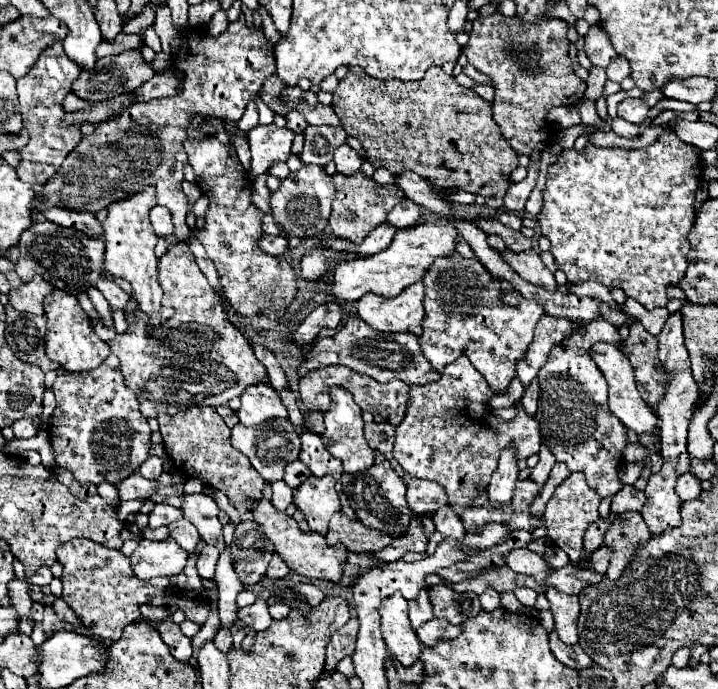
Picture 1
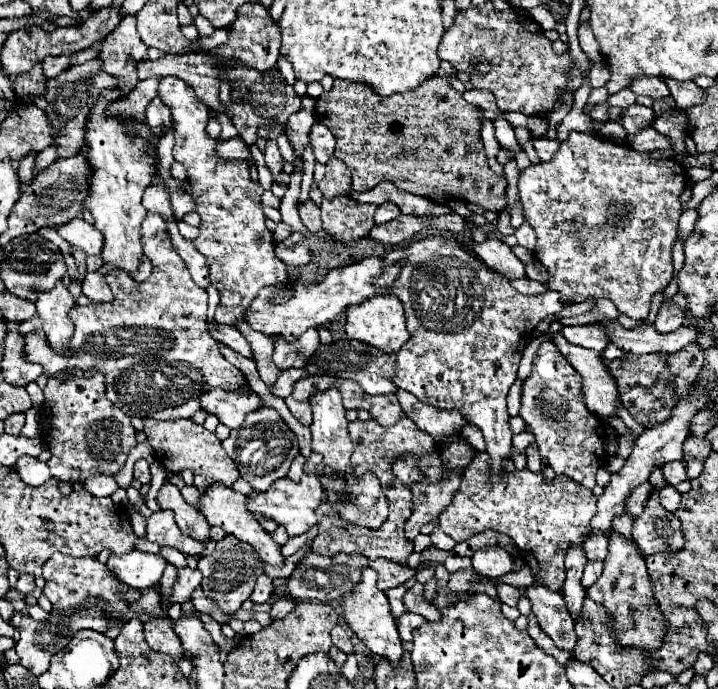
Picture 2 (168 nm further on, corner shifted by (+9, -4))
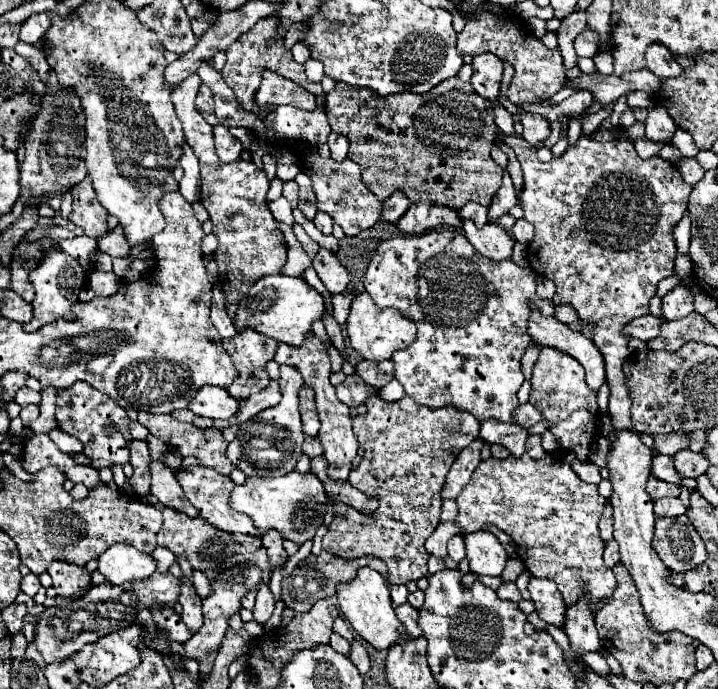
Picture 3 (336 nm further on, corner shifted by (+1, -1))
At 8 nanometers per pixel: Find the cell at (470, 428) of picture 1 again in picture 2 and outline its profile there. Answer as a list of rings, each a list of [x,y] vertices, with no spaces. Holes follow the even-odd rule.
[[[412,455],[404,457],[402,461],[396,461],[396,463],[392,465],[392,469],[394,469],[394,475],[396,475],[402,483],[406,483],[406,485],[418,483],[418,481],[424,479],[424,475],[422,475],[420,469],[416,467],[416,461],[414,461]]]

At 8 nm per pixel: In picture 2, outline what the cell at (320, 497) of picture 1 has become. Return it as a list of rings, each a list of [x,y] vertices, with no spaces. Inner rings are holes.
[[[302,475],[300,483],[294,483],[292,479],[284,477],[284,479],[274,481],[268,491],[262,491],[262,493],[252,491],[250,495],[246,495],[246,499],[248,499],[246,507],[254,517],[262,515],[266,519],[272,519],[274,523],[284,525],[286,533],[290,537],[294,537],[294,535],[306,533],[314,525],[314,521],[316,521],[314,511],[320,505],[320,499],[322,499],[322,485],[320,485],[316,475]]]

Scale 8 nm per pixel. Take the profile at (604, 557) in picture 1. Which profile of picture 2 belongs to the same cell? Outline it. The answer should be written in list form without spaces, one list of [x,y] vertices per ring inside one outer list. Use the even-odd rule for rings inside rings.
[[[594,531],[592,537],[588,537],[588,541],[584,543],[584,551],[586,551],[586,557],[590,561],[602,561],[608,553],[608,537],[604,531]]]

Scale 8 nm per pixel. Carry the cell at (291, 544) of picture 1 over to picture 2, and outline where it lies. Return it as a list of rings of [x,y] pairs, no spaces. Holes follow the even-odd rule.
[[[212,483],[212,487],[206,487],[206,493],[200,495],[198,511],[206,517],[208,525],[222,527],[228,535],[234,535],[236,539],[250,543],[250,545],[254,547],[254,551],[258,551],[258,555],[260,555],[260,559],[262,559],[264,563],[268,563],[268,565],[278,565],[278,567],[284,565],[284,557],[282,557],[282,553],[280,553],[280,547],[274,543],[274,539],[272,539],[270,533],[266,533],[264,529],[260,529],[256,517],[246,511],[246,499],[244,499],[242,493],[236,493],[236,491],[230,489],[230,487],[222,487],[220,483]]]

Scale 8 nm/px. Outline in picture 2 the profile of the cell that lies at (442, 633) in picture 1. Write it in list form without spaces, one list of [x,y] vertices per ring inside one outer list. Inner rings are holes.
[[[404,613],[402,617],[398,617],[396,625],[398,625],[400,639],[402,639],[404,643],[412,641],[412,631],[414,631],[416,627],[420,627],[422,623],[426,623],[426,621],[424,621],[420,615],[414,615],[414,613]]]

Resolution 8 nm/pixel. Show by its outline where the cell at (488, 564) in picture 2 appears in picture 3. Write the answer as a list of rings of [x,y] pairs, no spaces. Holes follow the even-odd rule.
[[[472,532],[464,536],[466,556],[470,560],[470,570],[480,576],[500,576],[508,554],[492,532]]]

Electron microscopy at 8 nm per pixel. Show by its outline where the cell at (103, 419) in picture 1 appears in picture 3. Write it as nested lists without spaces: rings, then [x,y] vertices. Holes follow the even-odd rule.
[[[74,382],[70,388],[58,392],[56,420],[60,430],[76,436],[84,444],[84,454],[94,462],[94,468],[100,470],[114,464],[126,464],[130,460],[128,444],[132,442],[132,436],[126,410],[120,408],[108,394],[94,390],[90,384]]]

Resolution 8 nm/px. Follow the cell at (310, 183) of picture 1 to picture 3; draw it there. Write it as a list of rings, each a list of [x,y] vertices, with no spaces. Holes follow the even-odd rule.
[[[316,212],[316,218],[314,218],[314,226],[322,232],[322,234],[332,234],[332,218],[326,214],[326,212]]]

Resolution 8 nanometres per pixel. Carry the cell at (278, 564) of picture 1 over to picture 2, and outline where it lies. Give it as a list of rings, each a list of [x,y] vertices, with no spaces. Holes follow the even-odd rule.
[[[260,575],[260,577],[256,579],[254,591],[252,591],[252,595],[250,595],[250,601],[252,601],[254,605],[260,605],[260,603],[266,603],[266,601],[270,599],[270,595],[272,595],[272,579],[266,577],[266,575]]]

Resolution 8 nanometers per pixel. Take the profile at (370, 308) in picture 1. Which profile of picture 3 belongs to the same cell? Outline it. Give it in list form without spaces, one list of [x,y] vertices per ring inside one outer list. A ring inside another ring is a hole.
[[[362,292],[354,298],[352,308],[350,308],[350,316],[346,320],[346,330],[348,330],[348,338],[350,338],[352,348],[356,348],[362,354],[362,358],[374,360],[374,362],[390,360],[396,350],[404,350],[406,346],[410,346],[416,336],[416,326],[410,318],[406,318],[396,308],[380,310],[368,292]]]

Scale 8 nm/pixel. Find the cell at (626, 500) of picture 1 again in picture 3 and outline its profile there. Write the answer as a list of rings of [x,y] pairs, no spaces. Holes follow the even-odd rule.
[[[654,476],[648,478],[648,484],[646,484],[646,492],[652,500],[658,500],[658,498],[664,498],[664,496],[678,496],[680,490],[676,484],[670,484],[670,482],[664,482],[664,480],[658,480]]]

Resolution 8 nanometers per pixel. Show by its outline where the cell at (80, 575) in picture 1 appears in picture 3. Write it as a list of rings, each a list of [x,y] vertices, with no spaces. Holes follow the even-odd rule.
[[[54,560],[48,568],[48,574],[52,576],[54,588],[58,592],[56,598],[70,598],[70,596],[86,594],[88,588],[92,588],[90,584],[92,572],[88,572],[86,566],[76,566],[64,560]]]

